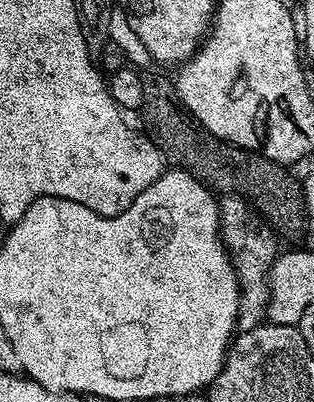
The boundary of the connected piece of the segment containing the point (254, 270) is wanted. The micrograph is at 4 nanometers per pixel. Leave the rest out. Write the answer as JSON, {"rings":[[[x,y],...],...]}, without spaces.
{"rings":[[[222,195],[217,204],[221,239],[233,260],[241,290],[239,313],[236,315],[238,332],[250,331],[266,322],[269,311],[269,274],[271,265],[279,254],[279,246],[277,247],[276,243],[278,240],[274,232],[264,222],[261,224],[253,220],[248,206],[250,207],[250,204],[240,195]]]}

